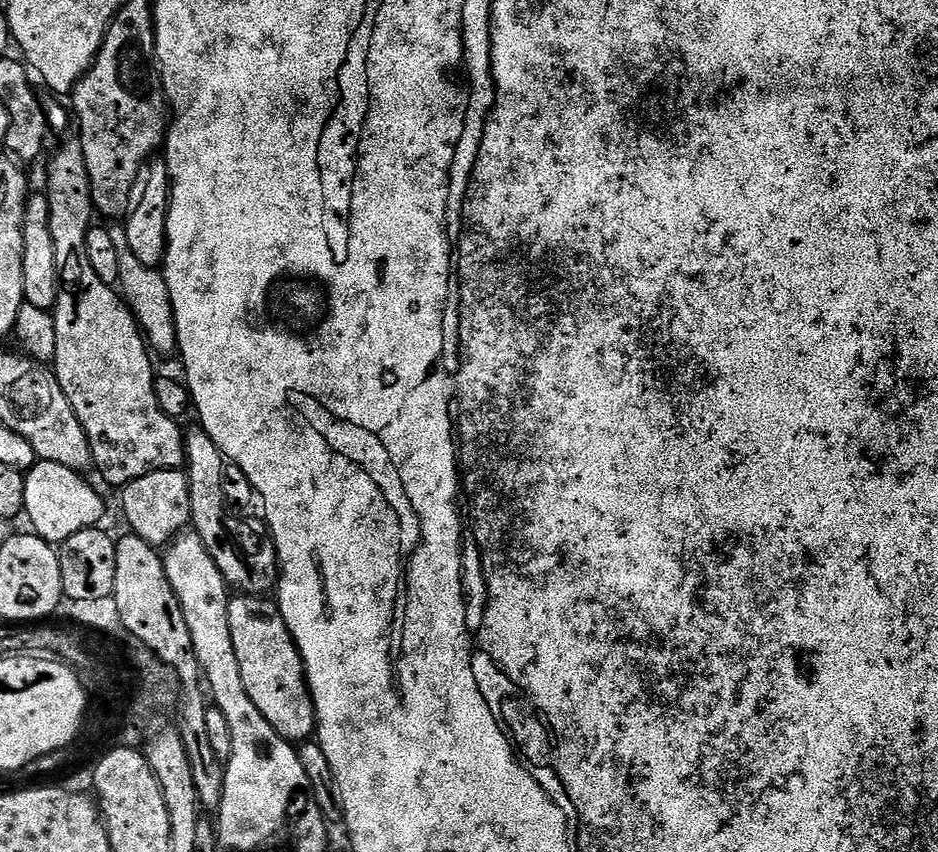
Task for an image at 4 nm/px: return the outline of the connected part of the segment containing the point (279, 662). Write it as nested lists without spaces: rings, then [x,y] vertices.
[[[236,594],[228,601],[228,617],[230,618],[230,634],[234,638],[234,654],[238,654],[238,670],[242,670],[242,682],[246,685],[246,694],[250,694],[250,702],[262,710],[262,718],[274,726],[274,730],[284,740],[304,742],[316,731],[316,711],[312,695],[308,689],[308,679],[304,673],[304,663],[300,657],[298,646],[280,617],[280,609],[271,599],[263,596]]]

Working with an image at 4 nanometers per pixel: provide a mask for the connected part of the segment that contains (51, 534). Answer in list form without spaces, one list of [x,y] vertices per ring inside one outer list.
[[[49,460],[37,461],[36,465],[25,473],[26,482],[24,514],[28,516],[33,528],[33,533],[43,538],[48,544],[58,546],[73,537],[78,530],[97,527],[106,514],[106,504],[103,498],[84,480],[81,473],[70,470]]]

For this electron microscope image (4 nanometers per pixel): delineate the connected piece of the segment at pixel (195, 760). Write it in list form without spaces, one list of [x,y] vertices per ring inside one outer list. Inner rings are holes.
[[[125,534],[116,540],[116,553],[118,574],[114,597],[121,614],[123,631],[128,632],[129,637],[141,639],[163,663],[174,668],[177,678],[180,679],[178,717],[180,716],[181,725],[179,724],[178,731],[183,739],[183,745],[186,746],[187,757],[190,758],[195,789],[198,790],[203,809],[219,809],[224,789],[224,767],[221,759],[214,754],[214,748],[210,743],[206,722],[209,705],[206,703],[205,689],[200,685],[202,669],[198,658],[192,652],[190,630],[186,630],[182,606],[170,586],[170,578],[166,576],[163,555],[146,542],[142,542],[142,538],[131,534]]]

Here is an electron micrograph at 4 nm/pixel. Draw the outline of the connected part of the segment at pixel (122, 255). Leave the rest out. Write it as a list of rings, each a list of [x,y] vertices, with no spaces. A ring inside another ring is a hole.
[[[123,227],[111,229],[114,247],[118,249],[118,270],[120,271],[119,291],[132,315],[136,317],[140,331],[144,333],[145,341],[153,353],[161,352],[168,356],[177,351],[176,322],[174,320],[174,306],[170,302],[170,290],[166,290],[166,278],[160,268],[142,266],[138,258],[134,258],[134,250],[130,250],[130,242],[126,242]]]

